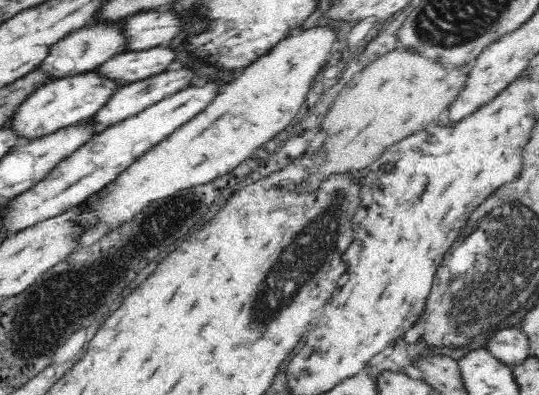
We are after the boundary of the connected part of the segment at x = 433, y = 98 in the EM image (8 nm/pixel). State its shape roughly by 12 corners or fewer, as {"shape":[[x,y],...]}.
{"shape":[[394,48],[367,61],[321,126],[316,186],[442,120],[471,63]]}

